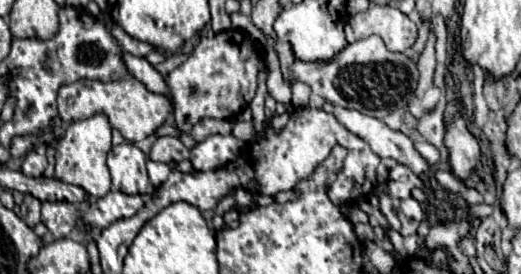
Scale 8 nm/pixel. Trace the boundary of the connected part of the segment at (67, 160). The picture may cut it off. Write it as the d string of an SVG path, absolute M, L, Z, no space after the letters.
M96 114L88 120L78 120L74 122L66 136L56 144L56 178L68 182L68 184L78 184L84 188L92 198L102 198L108 194L112 186L108 186L108 166L106 166L106 154L108 148L112 148L112 128L110 122L102 116Z

